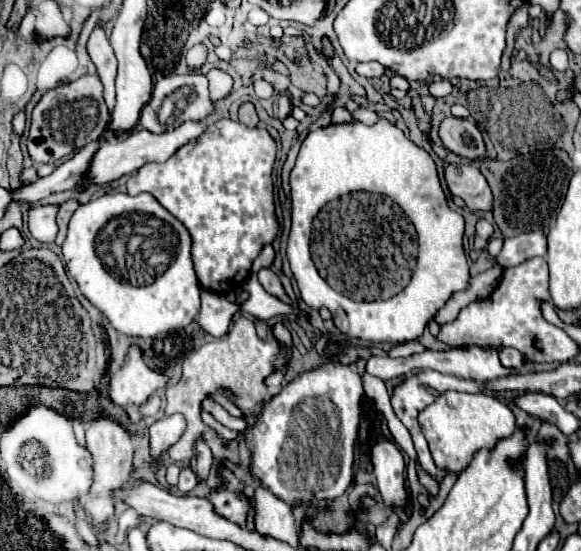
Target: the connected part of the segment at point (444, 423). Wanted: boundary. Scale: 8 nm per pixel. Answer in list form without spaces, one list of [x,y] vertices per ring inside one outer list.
[[[444,391],[438,395],[438,399],[418,415],[418,423],[428,441],[436,467],[454,475],[460,475],[480,449],[494,449],[494,443],[516,431],[514,413],[506,403],[492,395],[460,391]]]

